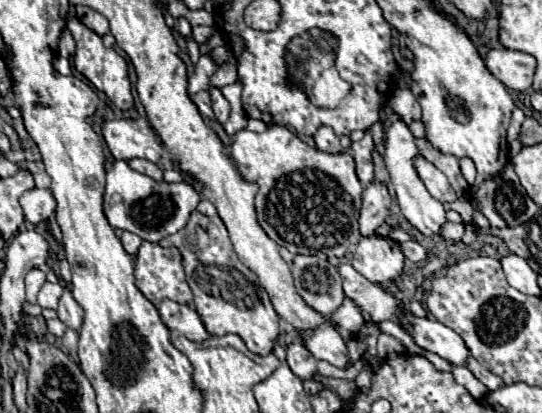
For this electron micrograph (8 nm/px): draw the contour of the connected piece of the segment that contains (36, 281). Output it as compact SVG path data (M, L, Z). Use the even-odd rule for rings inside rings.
M30 270L28 274L26 274L26 300L28 302L36 302L36 294L38 294L38 290L42 288L42 284L46 282L46 274L42 272L42 270Z

